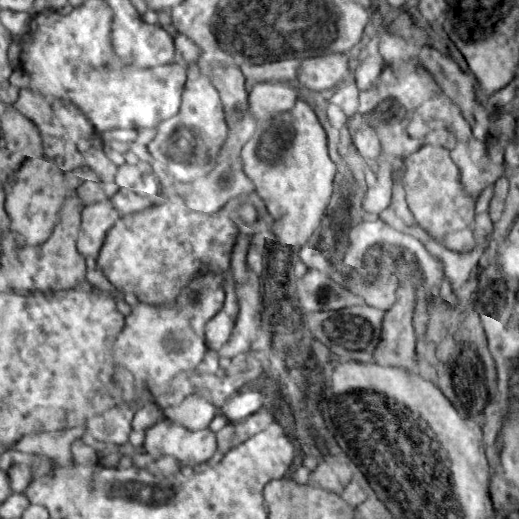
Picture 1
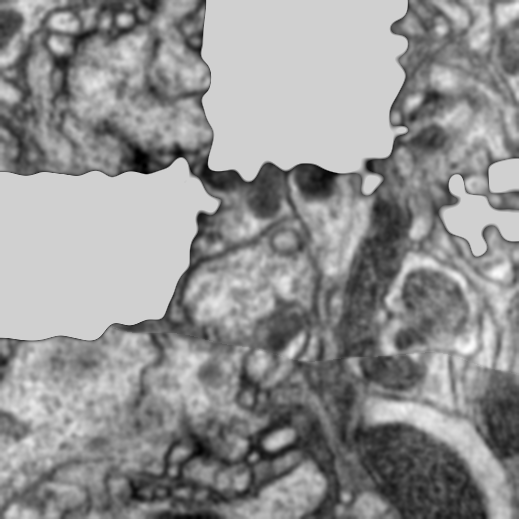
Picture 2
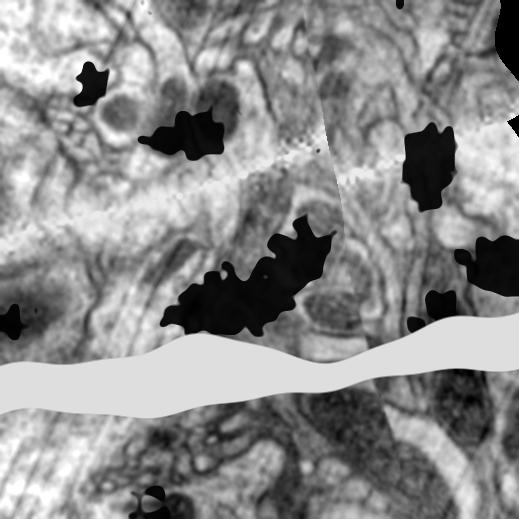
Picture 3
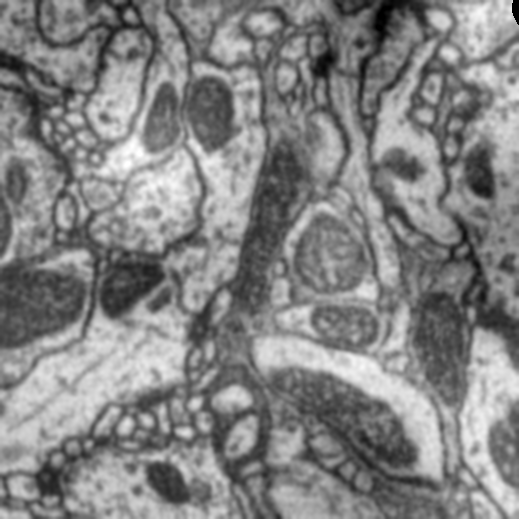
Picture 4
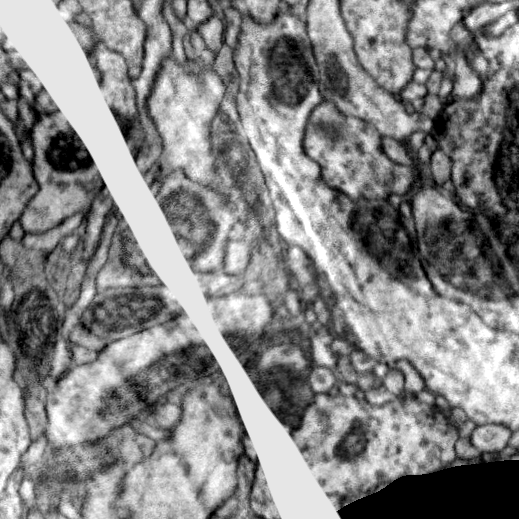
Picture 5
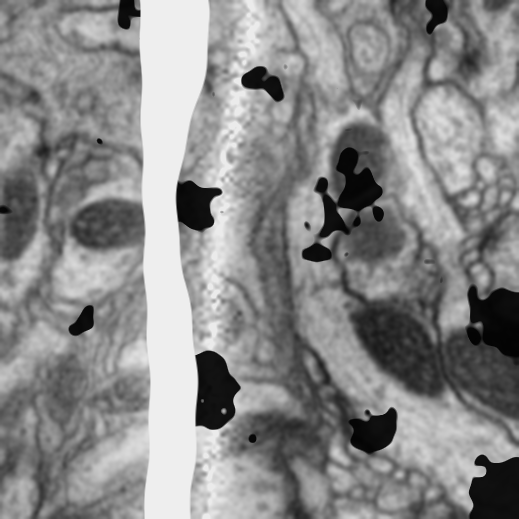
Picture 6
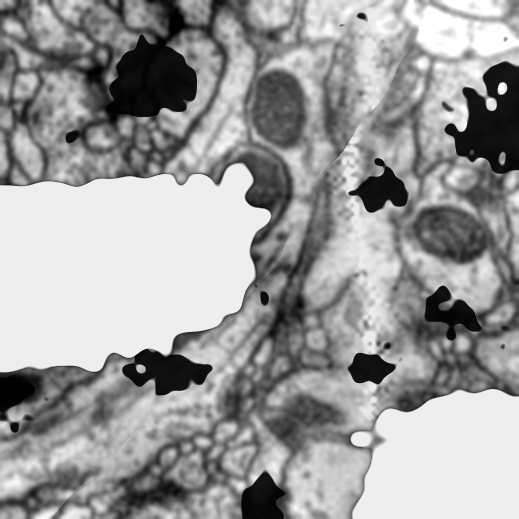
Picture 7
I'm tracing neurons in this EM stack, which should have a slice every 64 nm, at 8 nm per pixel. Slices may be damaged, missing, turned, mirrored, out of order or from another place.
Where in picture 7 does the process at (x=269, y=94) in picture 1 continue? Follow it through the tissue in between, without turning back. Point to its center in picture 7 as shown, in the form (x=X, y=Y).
(x=333, y=0)

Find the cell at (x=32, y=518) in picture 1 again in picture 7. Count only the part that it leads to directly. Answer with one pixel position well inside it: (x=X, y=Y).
(x=73, y=518)

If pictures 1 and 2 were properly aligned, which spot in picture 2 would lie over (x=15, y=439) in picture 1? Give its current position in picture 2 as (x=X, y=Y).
(x=52, y=469)

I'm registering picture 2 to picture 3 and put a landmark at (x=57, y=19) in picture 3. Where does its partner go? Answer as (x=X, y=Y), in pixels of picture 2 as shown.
(x=166, y=67)

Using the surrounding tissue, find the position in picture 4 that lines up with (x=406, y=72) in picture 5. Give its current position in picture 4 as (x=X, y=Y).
(x=90, y=115)

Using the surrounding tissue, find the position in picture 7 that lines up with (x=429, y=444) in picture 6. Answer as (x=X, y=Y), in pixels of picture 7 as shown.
(x=158, y=417)

